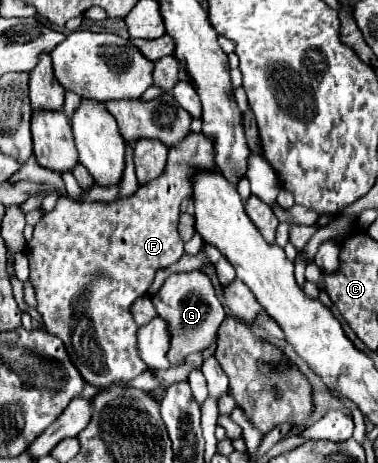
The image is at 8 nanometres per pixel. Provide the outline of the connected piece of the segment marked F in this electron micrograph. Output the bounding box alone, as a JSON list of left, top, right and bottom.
[26,131,216,387]

